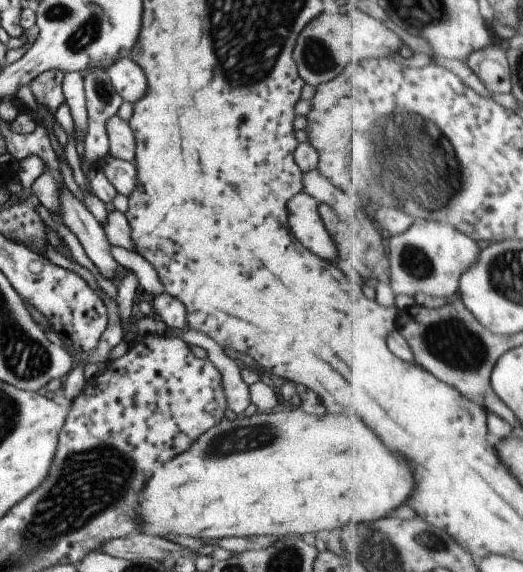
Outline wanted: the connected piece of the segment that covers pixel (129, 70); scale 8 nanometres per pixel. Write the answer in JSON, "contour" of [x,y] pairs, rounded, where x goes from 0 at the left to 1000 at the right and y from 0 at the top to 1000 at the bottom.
{"contour":[[[229,100],[201,122],[222,164],[250,184],[275,164],[279,140],[249,100]]]}

